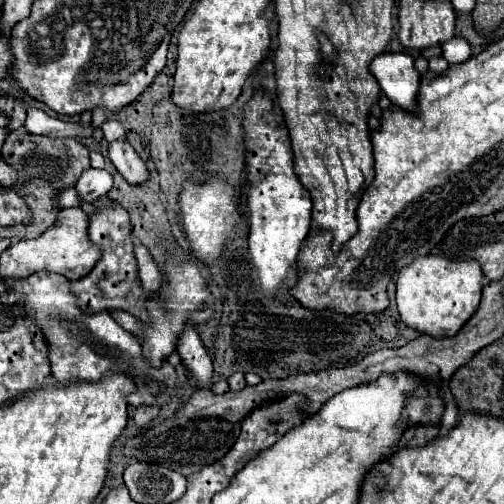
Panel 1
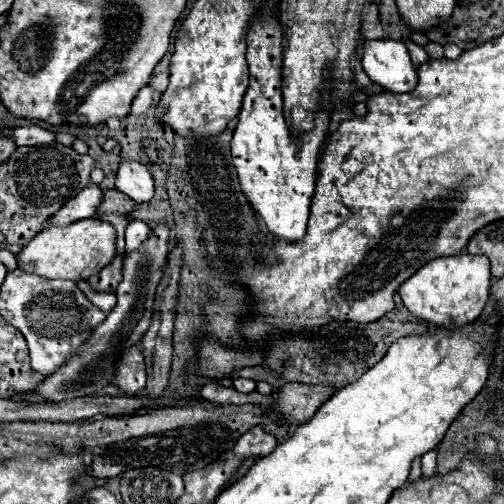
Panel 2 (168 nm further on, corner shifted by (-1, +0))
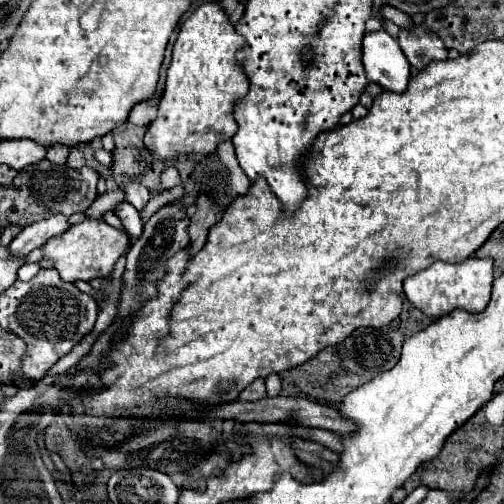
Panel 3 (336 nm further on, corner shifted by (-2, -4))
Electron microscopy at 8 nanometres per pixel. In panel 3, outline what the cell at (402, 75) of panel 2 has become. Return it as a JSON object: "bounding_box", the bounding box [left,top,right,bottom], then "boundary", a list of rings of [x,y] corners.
{"bounding_box":[362,29,410,93],"boundary":[[[384,29],[368,31],[362,39],[362,65],[366,77],[380,87],[402,93],[410,79],[410,63],[396,39]]]}

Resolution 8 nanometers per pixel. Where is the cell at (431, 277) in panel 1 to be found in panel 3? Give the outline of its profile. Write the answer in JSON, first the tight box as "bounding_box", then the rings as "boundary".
{"bounding_box":[404,257,492,317],"boundary":[[[468,257],[462,263],[432,263],[430,267],[418,271],[416,275],[410,275],[404,279],[404,293],[408,301],[424,311],[430,317],[442,317],[444,313],[450,313],[458,307],[478,313],[482,311],[492,293],[492,259],[478,259],[478,257]]]}

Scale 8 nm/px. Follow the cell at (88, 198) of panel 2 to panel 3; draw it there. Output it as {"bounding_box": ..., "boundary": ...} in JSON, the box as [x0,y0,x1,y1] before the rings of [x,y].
{"bounding_box":[8,217,68,257],"boundary":[[[48,217],[44,221],[34,221],[32,225],[24,227],[14,241],[8,245],[8,251],[16,257],[26,257],[30,251],[42,247],[50,237],[56,237],[68,229],[66,217]]]}

